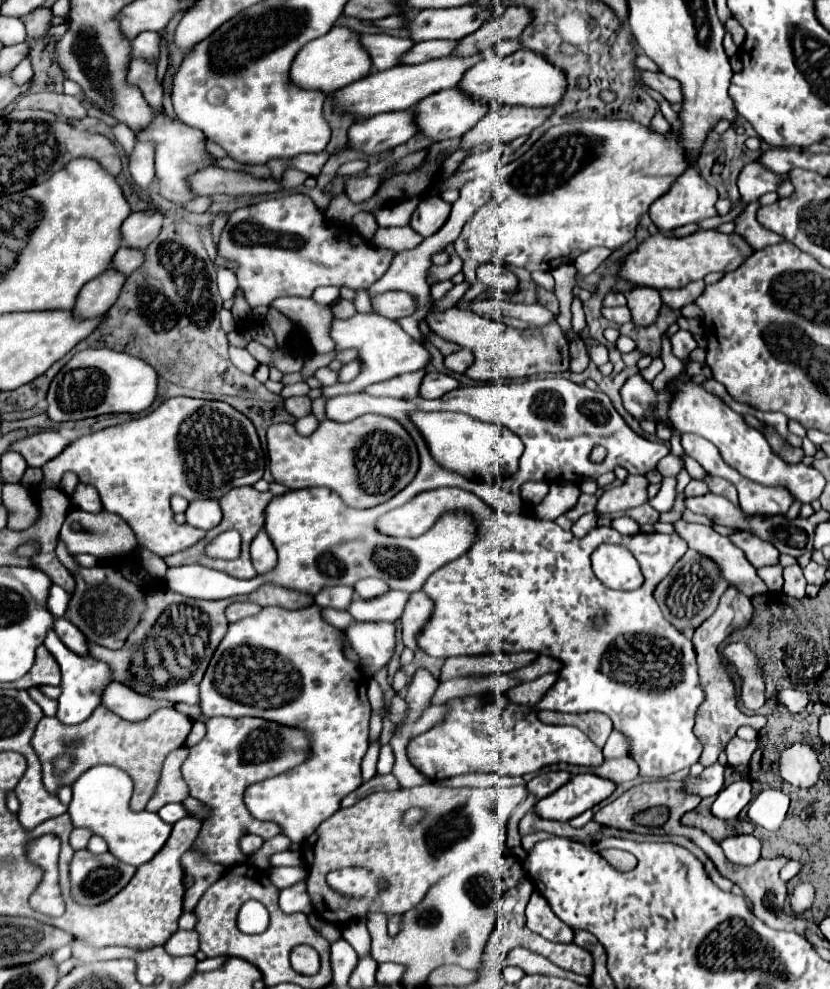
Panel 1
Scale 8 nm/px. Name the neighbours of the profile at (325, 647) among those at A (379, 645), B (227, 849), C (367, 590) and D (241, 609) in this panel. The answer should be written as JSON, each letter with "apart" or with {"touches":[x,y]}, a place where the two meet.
{"A":{"touches":[363,671]},"B":{"touches":[273,775]},"C":"apart","D":{"touches":[245,617]}}

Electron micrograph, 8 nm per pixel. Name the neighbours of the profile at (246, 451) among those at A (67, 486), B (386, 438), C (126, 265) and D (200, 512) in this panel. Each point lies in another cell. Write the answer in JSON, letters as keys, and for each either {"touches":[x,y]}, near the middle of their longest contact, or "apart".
{"A":{"touches":[68,471]},"B":{"touches":[266,457]},"C":"apart","D":{"touches":[203,498]}}

